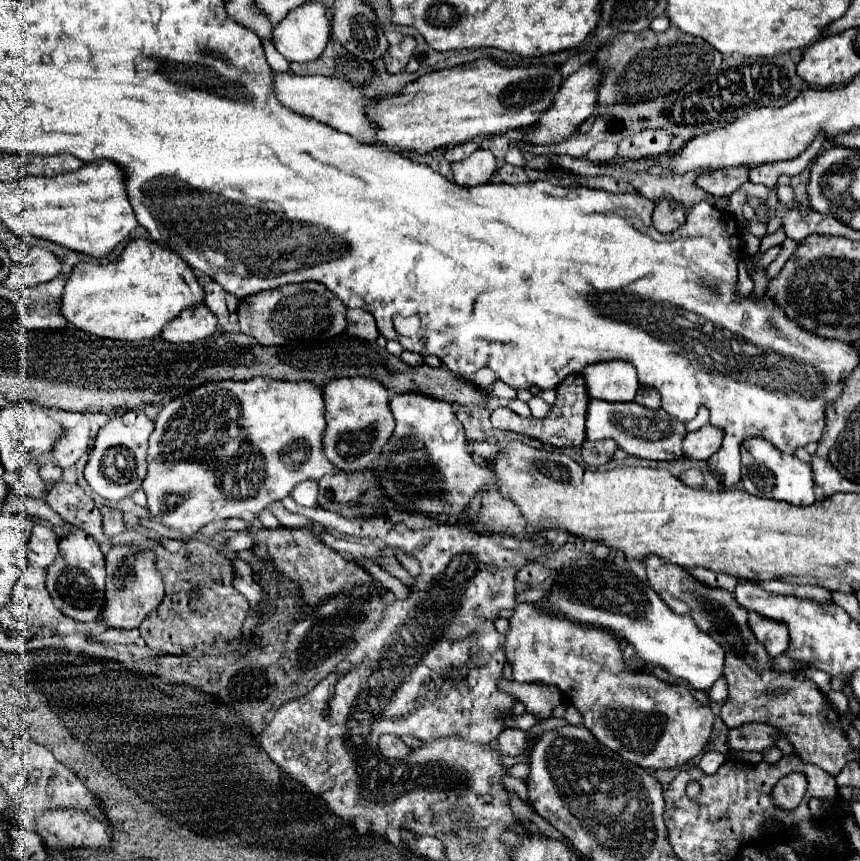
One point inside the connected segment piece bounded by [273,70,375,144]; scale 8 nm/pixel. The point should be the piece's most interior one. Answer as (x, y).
(336, 103)

